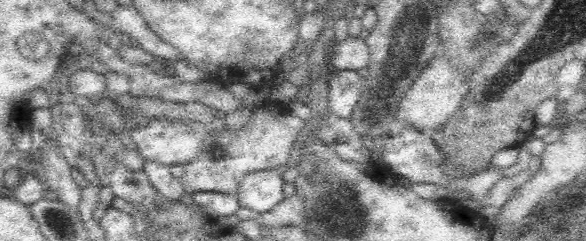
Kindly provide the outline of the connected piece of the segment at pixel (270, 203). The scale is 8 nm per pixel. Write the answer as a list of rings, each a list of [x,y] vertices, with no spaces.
[[[282,165],[282,169],[248,173],[236,191],[240,207],[250,209],[260,217],[260,215],[268,213],[270,209],[274,209],[278,203],[282,203],[286,199],[282,193],[282,187],[284,187],[282,175],[290,167],[292,165]]]

